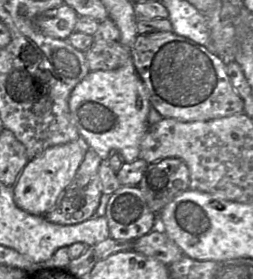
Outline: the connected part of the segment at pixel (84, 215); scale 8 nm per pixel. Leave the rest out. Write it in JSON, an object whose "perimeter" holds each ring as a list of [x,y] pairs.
{"perimeter":[[[88,148],[72,182],[63,192],[57,205],[45,214],[55,224],[73,225],[95,216],[101,196],[99,166],[102,158]]]}

